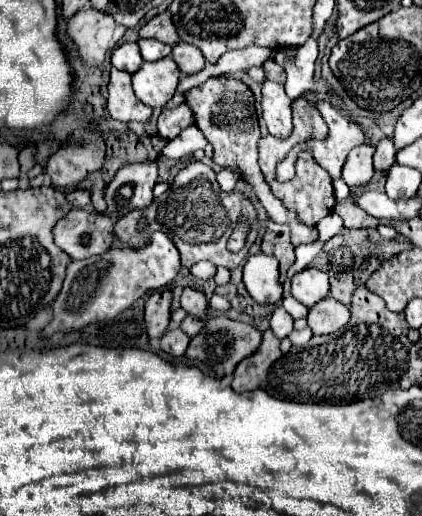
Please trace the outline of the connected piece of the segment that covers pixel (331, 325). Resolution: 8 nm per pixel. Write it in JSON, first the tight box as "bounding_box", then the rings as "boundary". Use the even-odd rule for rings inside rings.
{"bounding_box":[308,297,350,335],"boundary":[[[332,297],[318,301],[316,307],[308,311],[308,327],[314,335],[336,333],[336,329],[342,329],[348,321],[350,309]]]}

